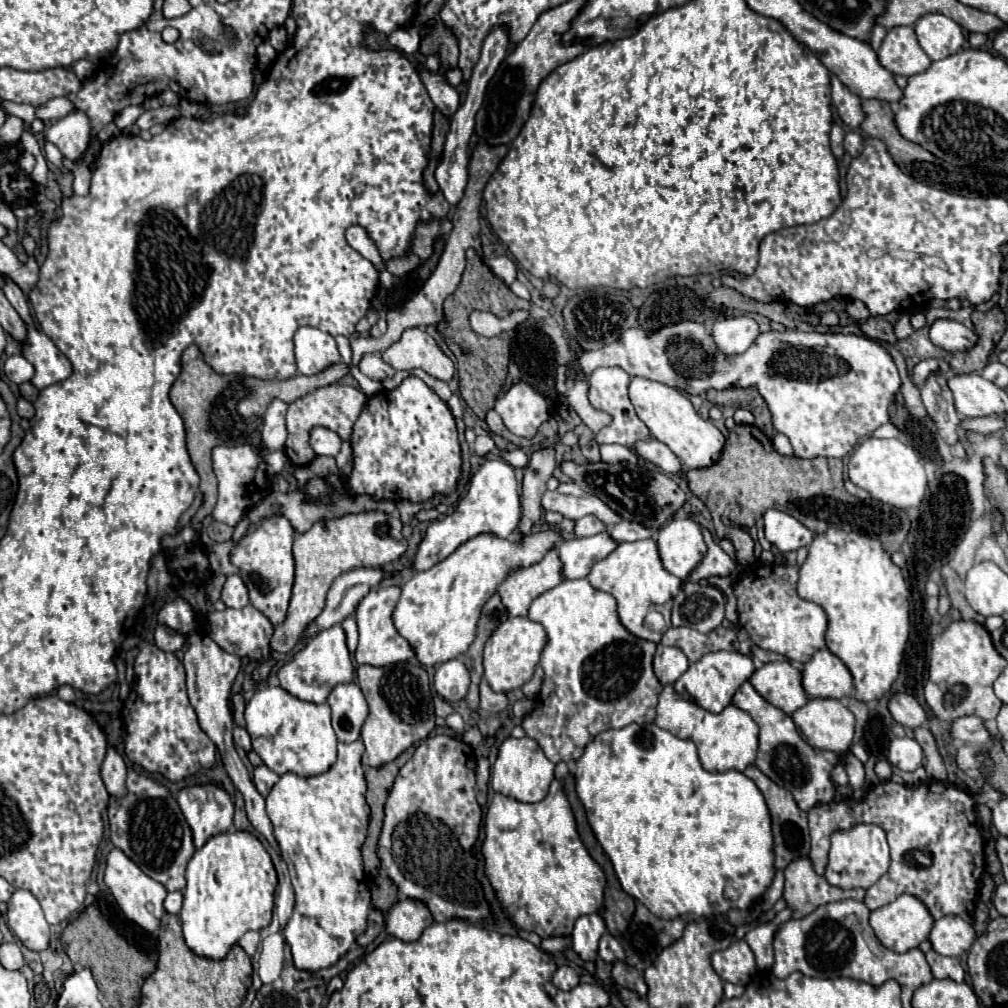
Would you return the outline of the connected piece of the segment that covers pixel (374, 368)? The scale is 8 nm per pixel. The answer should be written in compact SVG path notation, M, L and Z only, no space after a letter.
M363 355L363 359L359 361L359 369L373 381L385 381L387 377L395 375L395 369L383 363L379 355Z

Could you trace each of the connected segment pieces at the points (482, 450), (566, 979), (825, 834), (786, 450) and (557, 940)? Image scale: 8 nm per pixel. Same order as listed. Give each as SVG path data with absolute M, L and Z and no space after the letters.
M487 435L485 437L479 437L479 439L475 439L475 443L473 443L473 455L477 455L477 457L481 457L481 455L487 455L491 449L495 447L495 443L493 443L493 439L489 439Z
M561 965L561 967L557 967L557 971L555 971L555 975L553 975L553 985L555 985L557 989L561 989L561 991L569 991L569 989L573 989L575 985L579 985L579 975L575 973L573 967Z
M883 781L861 801L831 801L809 811L809 857L815 871L821 875L827 867L831 833L841 831L841 825L879 825L887 833L887 843L891 847L891 869L867 889L865 905L875 911L887 903L893 903L899 895L909 893L927 905L933 919L959 915L965 921L971 921L977 901L977 887L985 871L983 833L977 821L977 805L987 803L989 799L1001 799L999 791L995 791L991 785L983 785L981 791L971 797L945 781L925 781L917 787Z
M775 433L773 445L775 445L775 449L777 449L781 455L793 455L793 447L791 447L789 439L787 439L783 433Z
M549 937L549 939L543 939L541 947L549 953L557 953L559 949L565 949L569 945L569 941L565 937Z

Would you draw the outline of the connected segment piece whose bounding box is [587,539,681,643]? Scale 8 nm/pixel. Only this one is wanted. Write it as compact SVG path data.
M653 539L619 543L615 547L615 551L611 551L605 559L601 559L593 565L587 579L595 589L611 593L617 599L619 619L625 625L625 629L629 629L633 635L637 635L641 639L649 639L653 643L659 643L663 633L647 629L645 615L649 611L661 613L665 617L665 629L667 629L671 625L671 603L673 603L673 597L679 593L681 579L671 575L669 571L665 571L661 557L659 557L659 551L657 551L657 543Z

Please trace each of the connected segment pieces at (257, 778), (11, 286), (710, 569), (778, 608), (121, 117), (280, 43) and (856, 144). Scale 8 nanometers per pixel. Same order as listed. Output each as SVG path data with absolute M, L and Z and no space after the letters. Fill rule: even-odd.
M261 765L261 767L257 767L257 769L255 769L253 783L255 783L257 791L259 791L263 797L267 797L267 795L269 795L269 791L273 789L273 785L275 785L277 781L279 781L279 775L277 775L275 771L267 769L265 765Z
M7 279L5 287L3 287L3 293L5 293L5 297L9 299L9 303L15 307L15 311L19 313L19 317L21 317L27 325L33 327L35 321L33 321L33 317L31 317L31 311L29 311L29 303L27 303L25 293L23 293L11 279Z
M703 529L703 535L707 539L709 549L699 563L699 567L689 575L689 579L691 581L701 581L701 579L709 579L713 575L717 575L717 577L731 575L731 571L735 569L735 563L731 561L731 557L711 539L711 533L707 529Z
M757 565L745 571L743 579L735 585L735 595L737 595L737 613L739 613L739 625L749 633L749 639L767 651L775 651L785 655L791 661L797 663L807 663L811 655L819 649L825 647L825 631L827 631L827 613L823 611L821 605L805 601L797 595L797 579L799 579L799 569L789 567L789 565Z
M129 105L129 107L121 109L121 111L117 113L117 117L115 117L117 127L119 127L119 129L125 129L125 127L133 125L133 123L137 121L137 117L139 117L143 111L145 111L143 105Z
M275 27L271 33L269 33L269 43L277 49L277 51L283 51L285 45L287 45L287 33L285 33L285 27Z
M849 131L847 137L845 137L845 151L851 157L861 155L861 151L863 151L863 137L859 133L855 133L855 131Z

